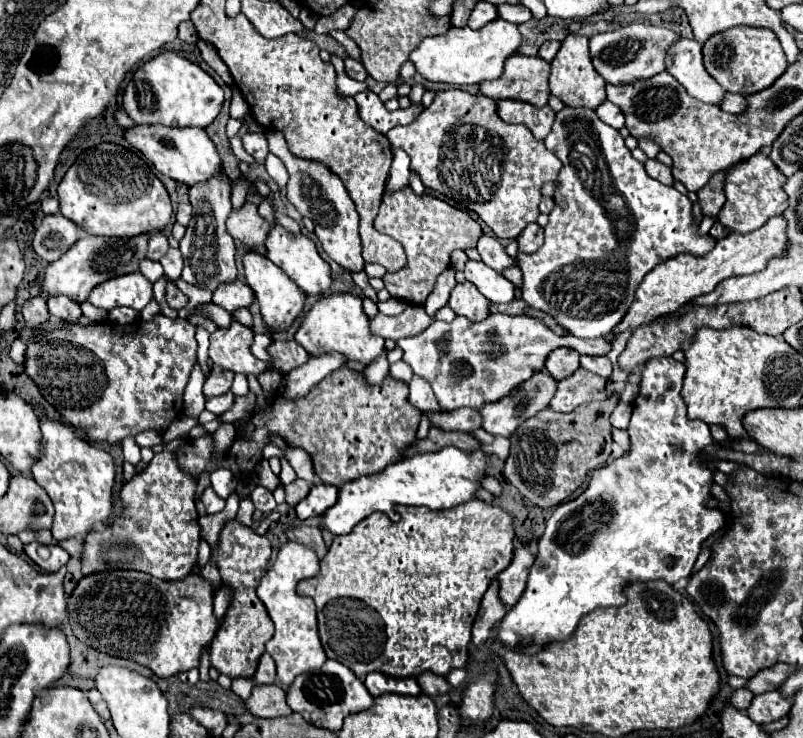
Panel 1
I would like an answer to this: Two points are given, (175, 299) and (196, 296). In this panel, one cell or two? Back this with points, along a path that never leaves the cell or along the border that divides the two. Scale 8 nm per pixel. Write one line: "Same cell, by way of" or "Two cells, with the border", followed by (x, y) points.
Two cells, with the border (174, 281), (175, 286), (179, 288), (179, 290), (181, 290), (183, 294), (186, 294), (188, 296), (188, 304), (186, 308)

